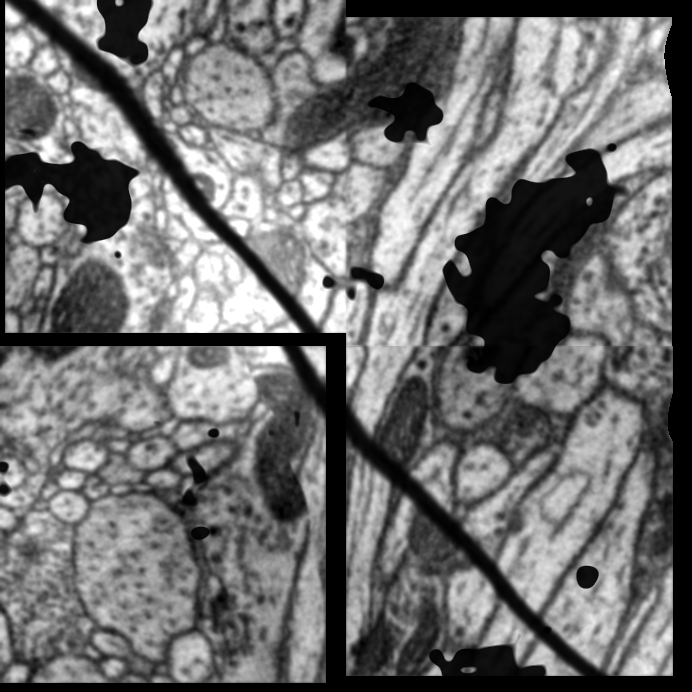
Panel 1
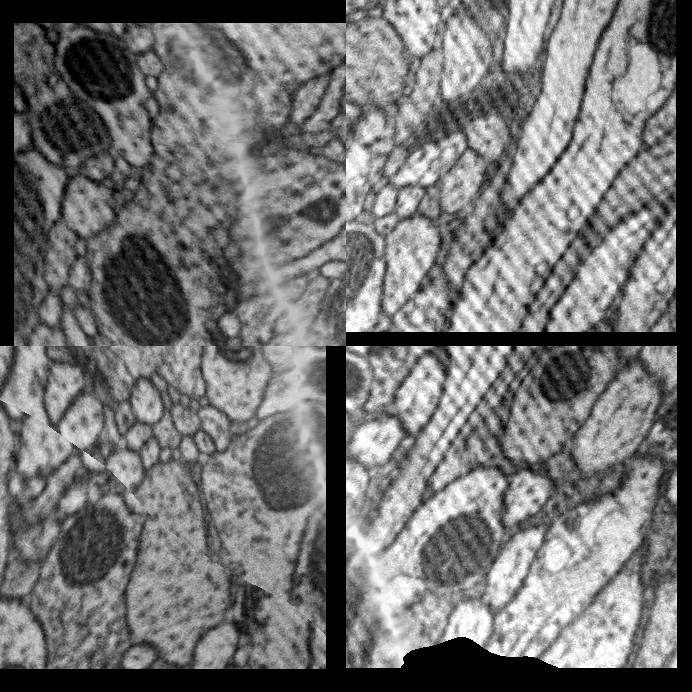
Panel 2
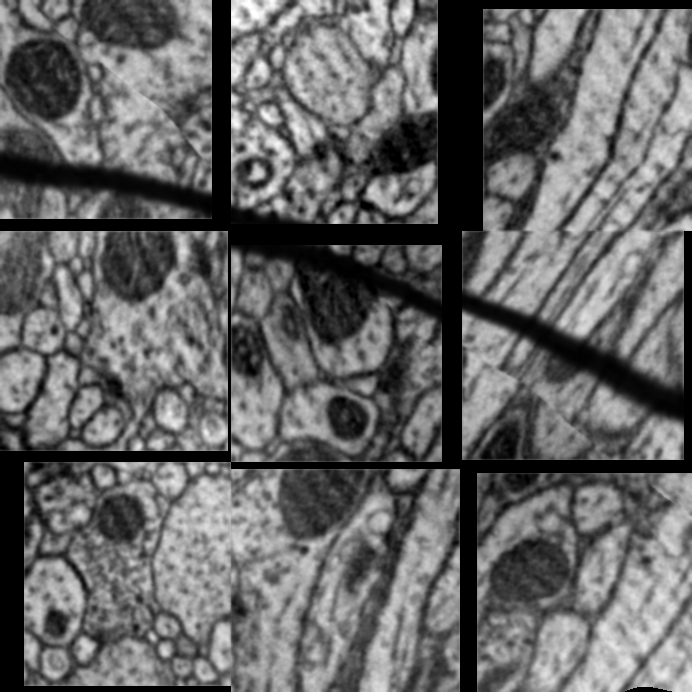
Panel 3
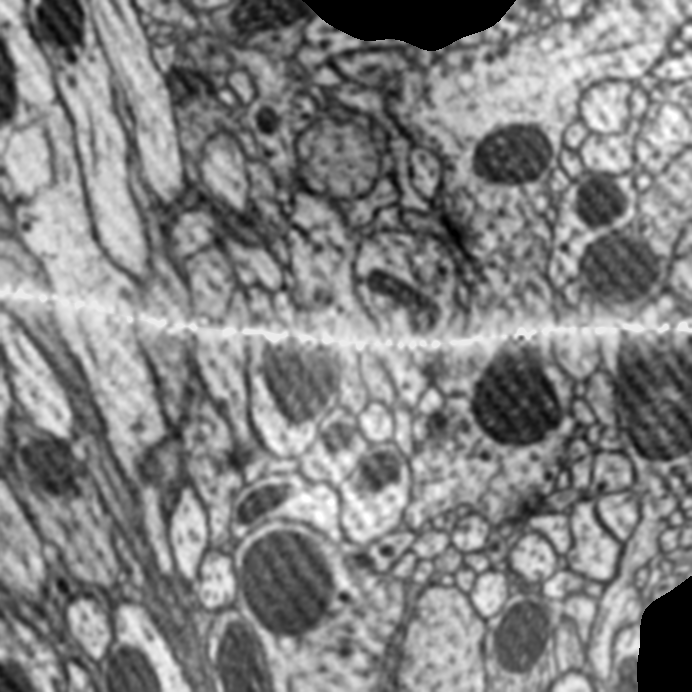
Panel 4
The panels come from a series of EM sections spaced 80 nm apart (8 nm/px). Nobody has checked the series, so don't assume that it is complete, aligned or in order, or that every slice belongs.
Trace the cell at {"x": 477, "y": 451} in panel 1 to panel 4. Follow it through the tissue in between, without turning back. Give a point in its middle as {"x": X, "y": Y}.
{"x": 92, "y": 628}

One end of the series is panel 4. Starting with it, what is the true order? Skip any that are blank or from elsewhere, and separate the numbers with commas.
4, 2, 3, 1

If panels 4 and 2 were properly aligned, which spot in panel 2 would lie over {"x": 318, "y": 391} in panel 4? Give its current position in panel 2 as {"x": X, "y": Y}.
{"x": 340, "y": 313}

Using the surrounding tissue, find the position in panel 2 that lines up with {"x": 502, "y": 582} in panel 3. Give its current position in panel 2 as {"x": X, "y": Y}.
{"x": 431, "y": 557}

